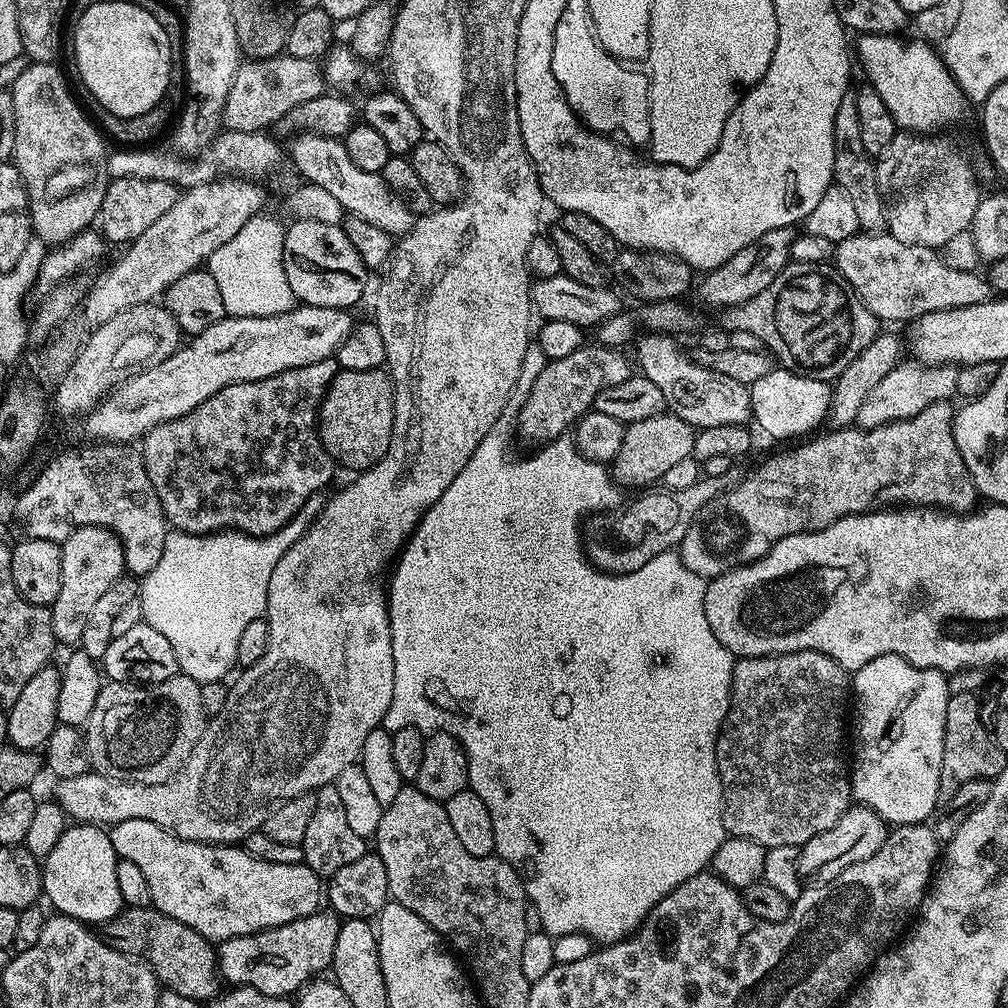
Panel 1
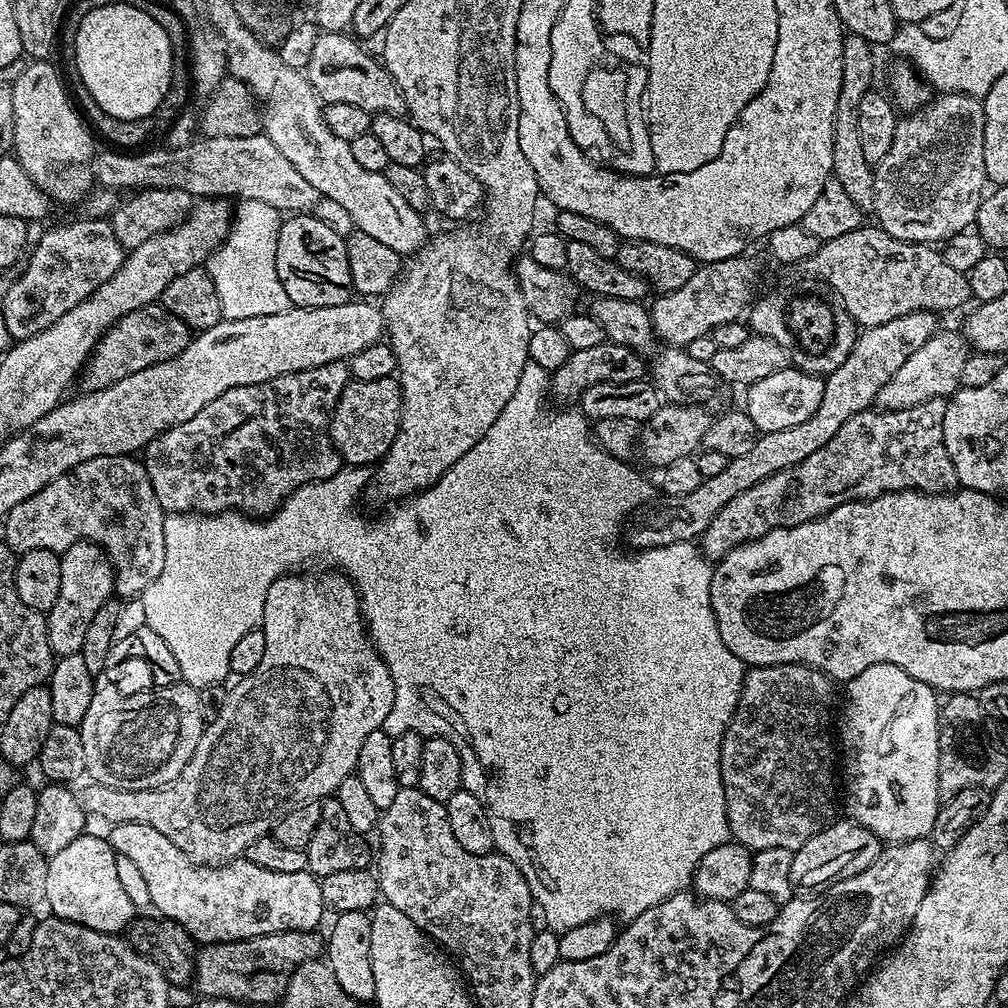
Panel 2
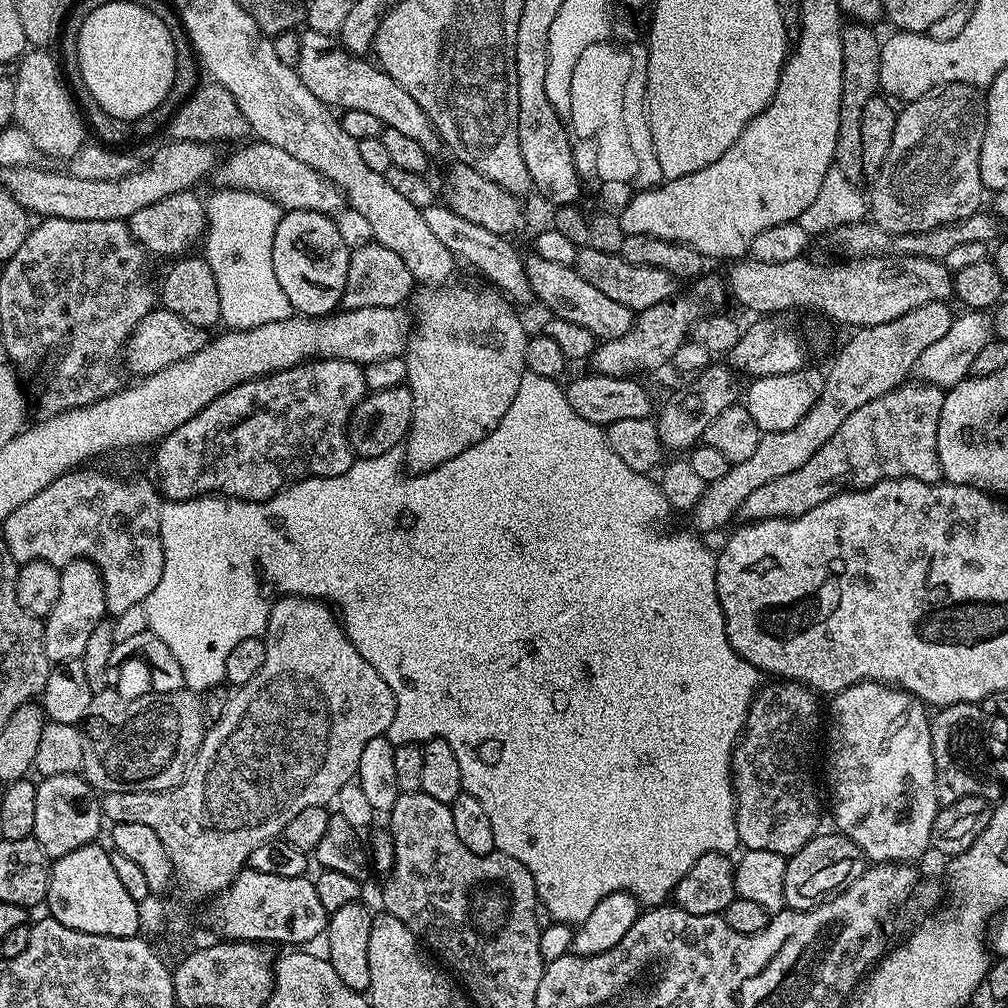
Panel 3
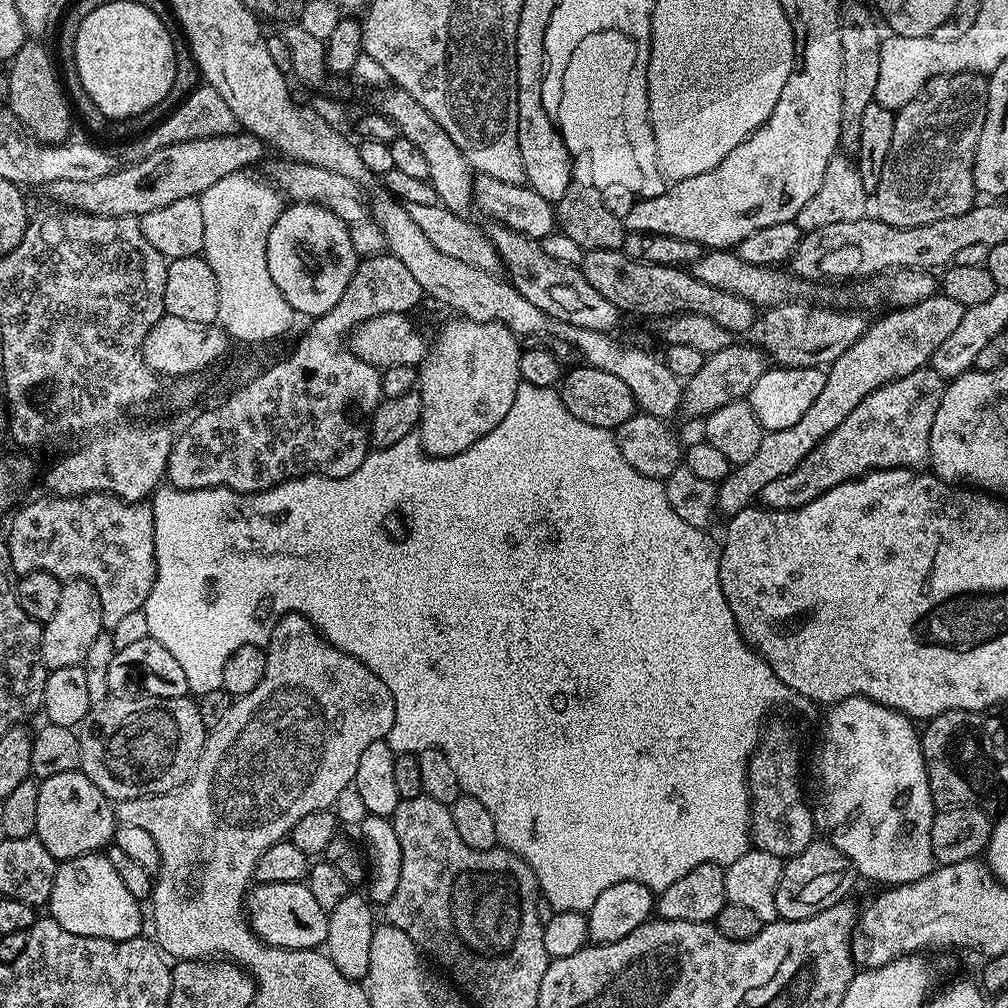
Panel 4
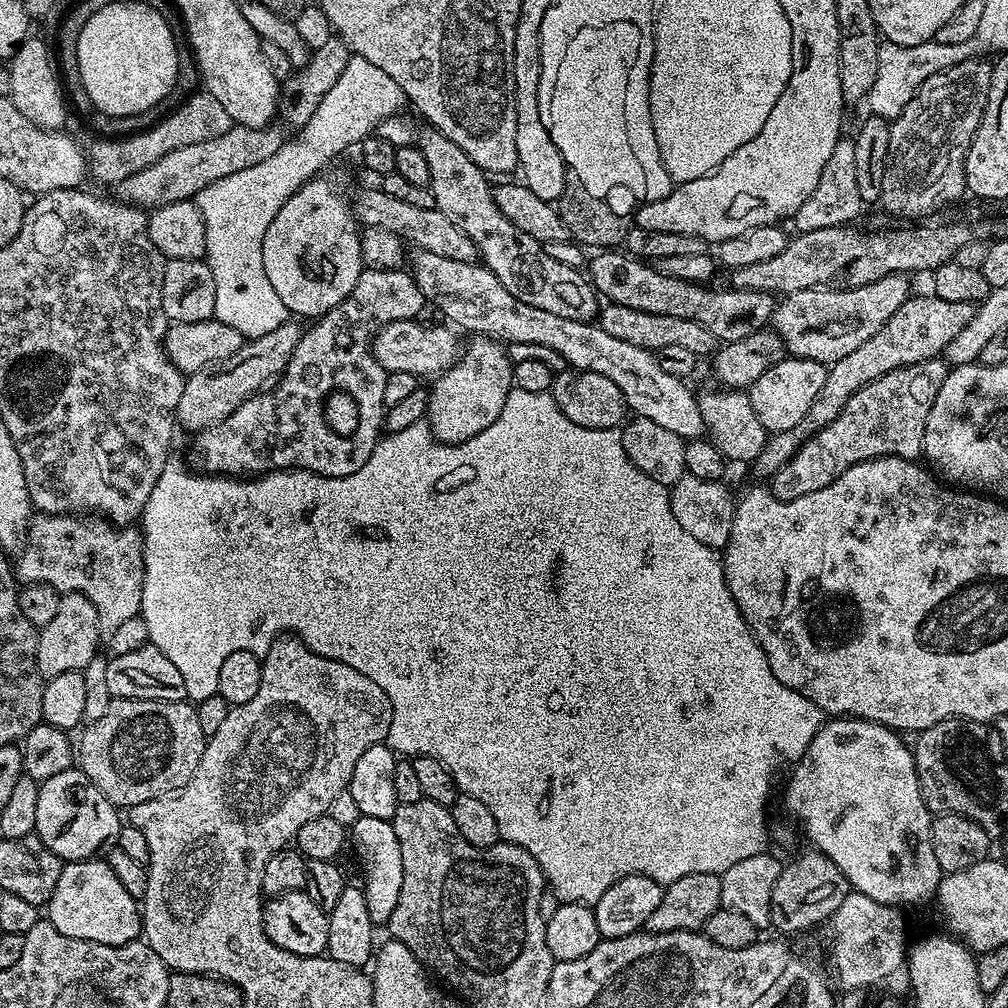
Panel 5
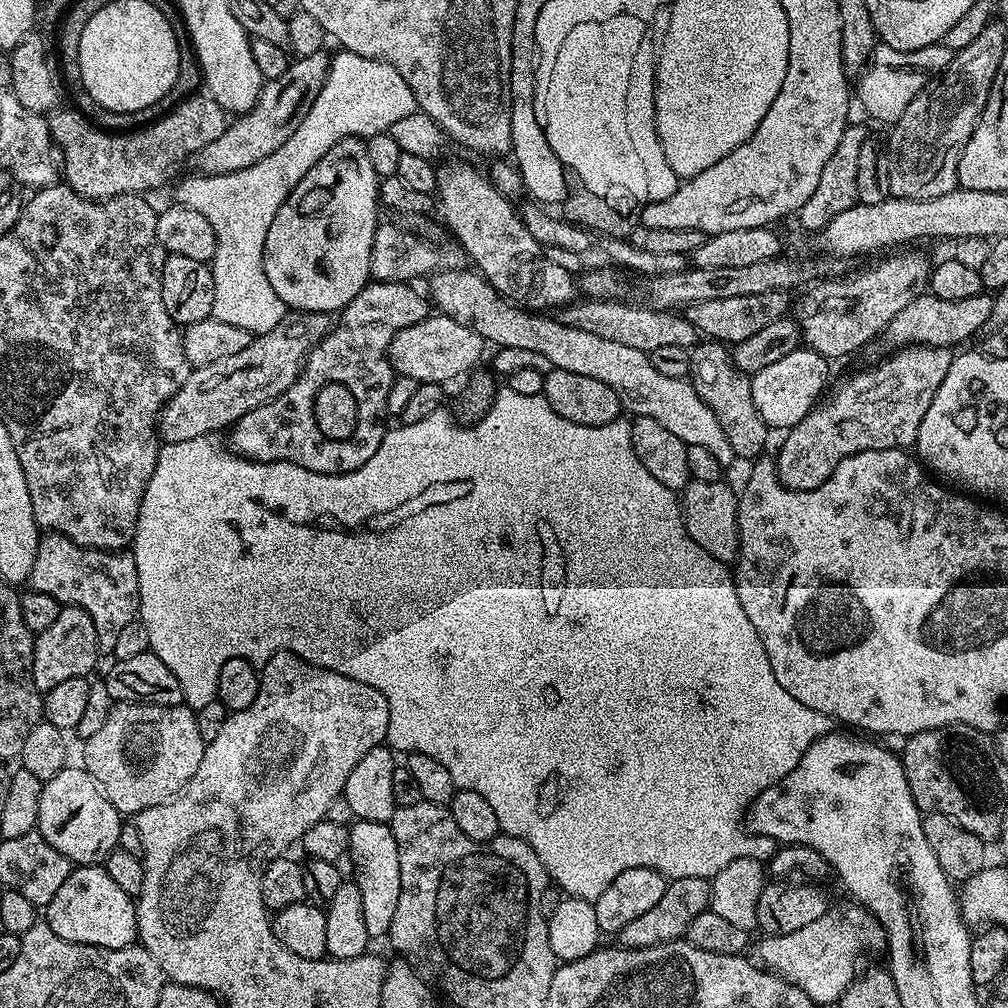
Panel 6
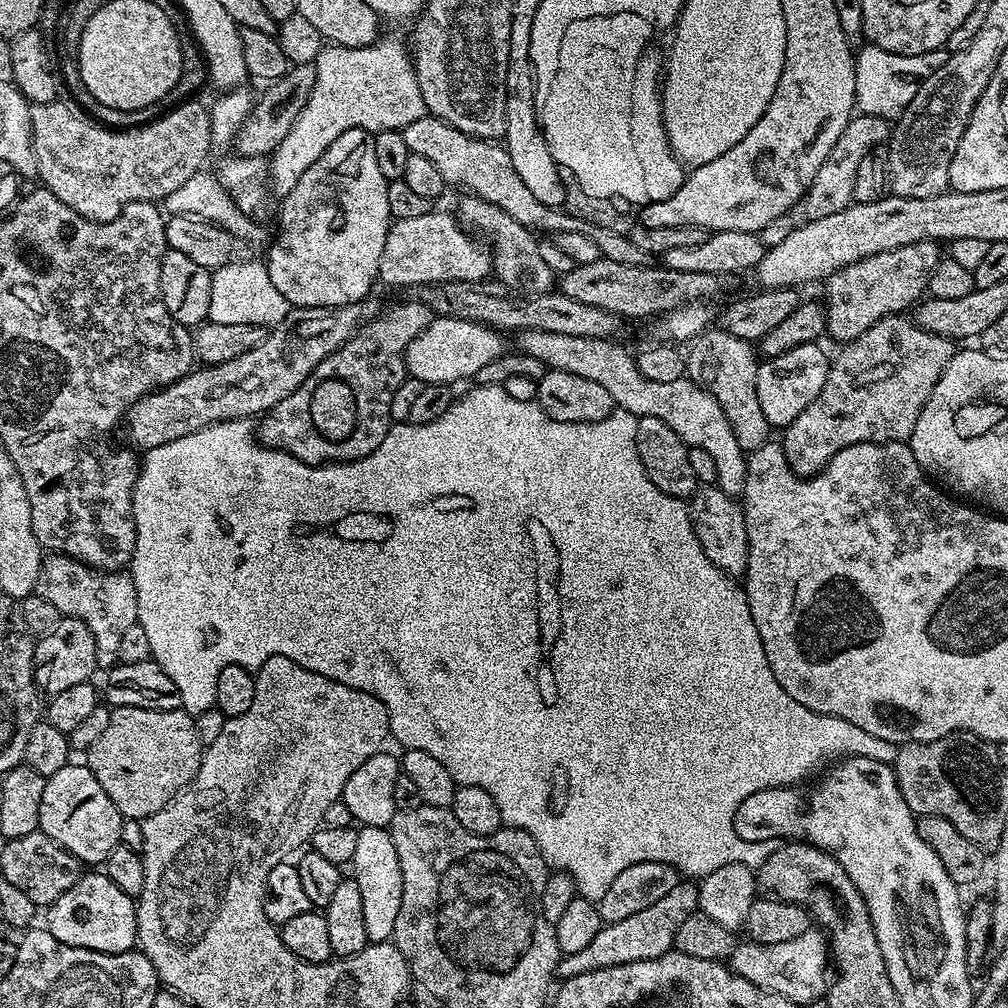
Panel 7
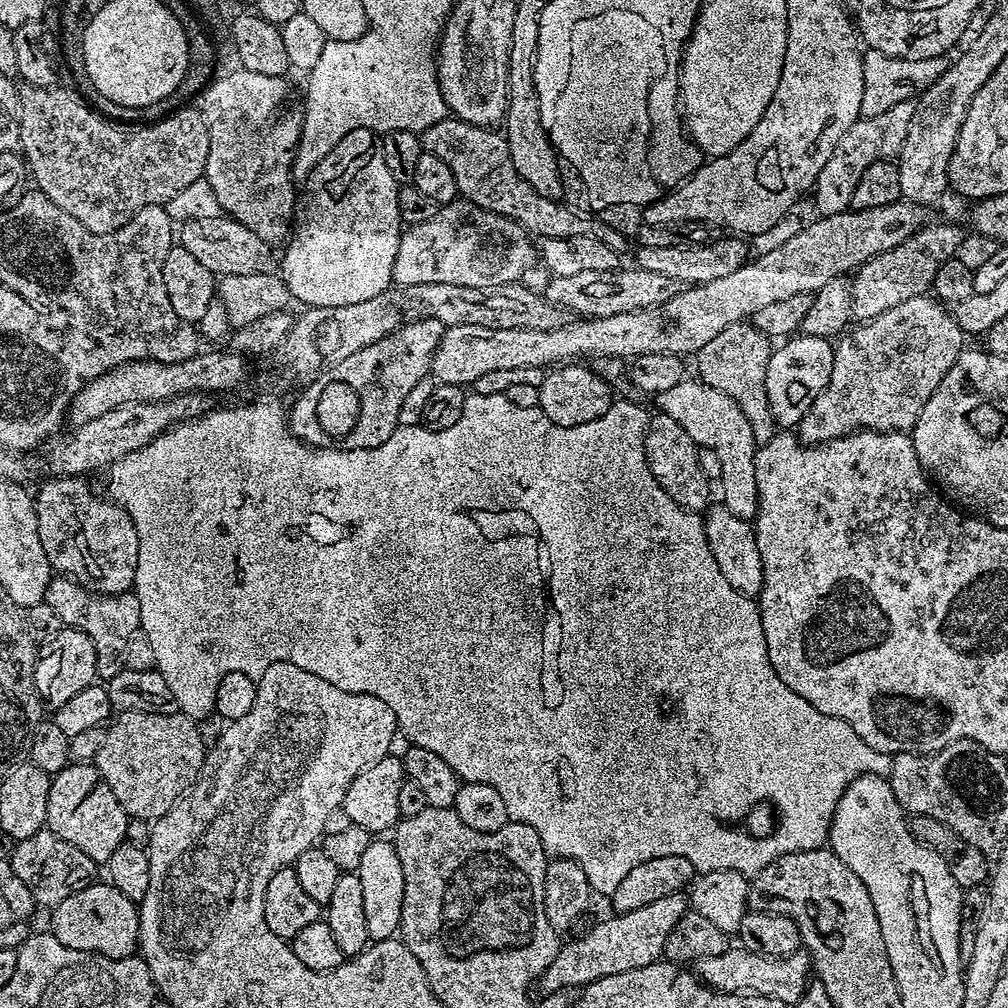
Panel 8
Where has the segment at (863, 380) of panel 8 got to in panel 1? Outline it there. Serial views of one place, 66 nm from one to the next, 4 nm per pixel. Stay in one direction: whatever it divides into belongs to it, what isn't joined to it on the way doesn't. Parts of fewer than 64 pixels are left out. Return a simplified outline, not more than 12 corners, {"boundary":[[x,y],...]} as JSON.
{"boundary":[[954,408],[762,461],[678,545],[695,576],[790,534],[978,493]]}

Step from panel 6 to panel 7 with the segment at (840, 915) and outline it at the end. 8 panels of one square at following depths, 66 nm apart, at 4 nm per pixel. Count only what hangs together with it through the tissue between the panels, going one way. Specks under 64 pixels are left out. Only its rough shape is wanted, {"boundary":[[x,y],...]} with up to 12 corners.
{"boundary":[[823,931],[737,943],[732,971],[797,1006],[827,993]]}

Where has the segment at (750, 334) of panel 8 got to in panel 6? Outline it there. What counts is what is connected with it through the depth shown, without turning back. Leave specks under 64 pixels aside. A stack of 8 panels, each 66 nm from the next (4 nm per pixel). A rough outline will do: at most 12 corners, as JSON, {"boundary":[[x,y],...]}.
{"boundary":[[691,349],[690,382],[733,457],[755,461],[770,430],[729,349]]}

